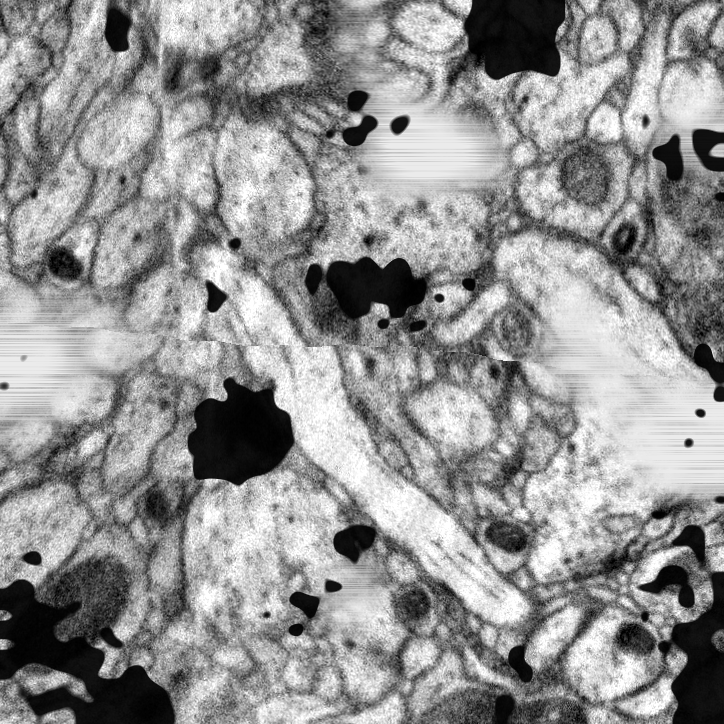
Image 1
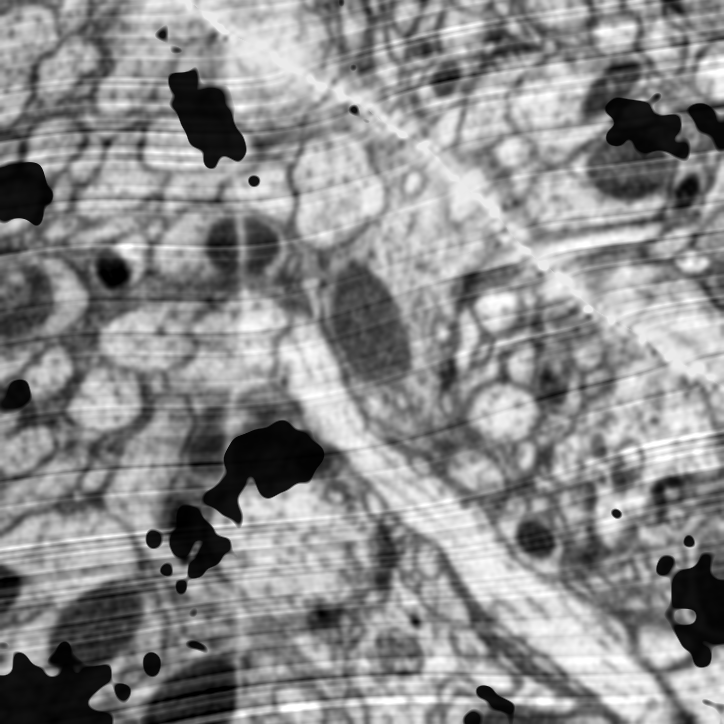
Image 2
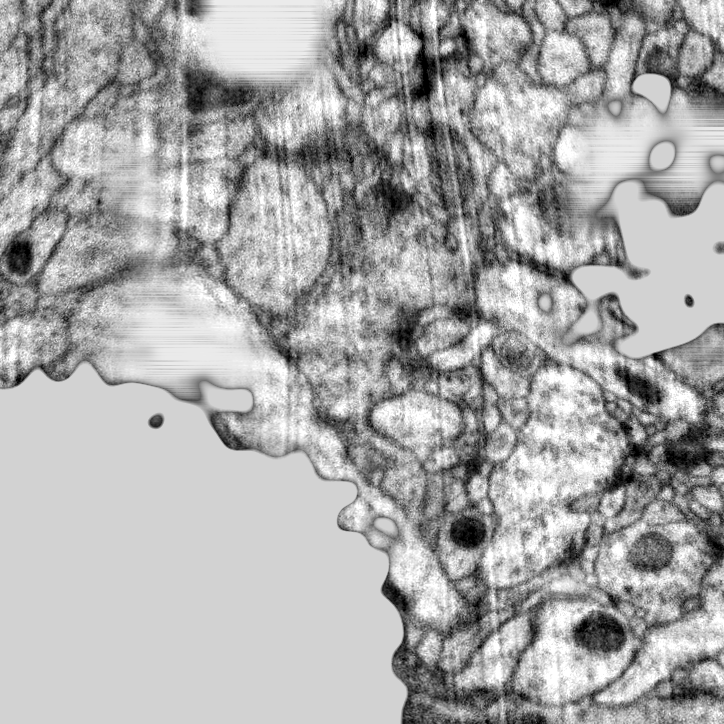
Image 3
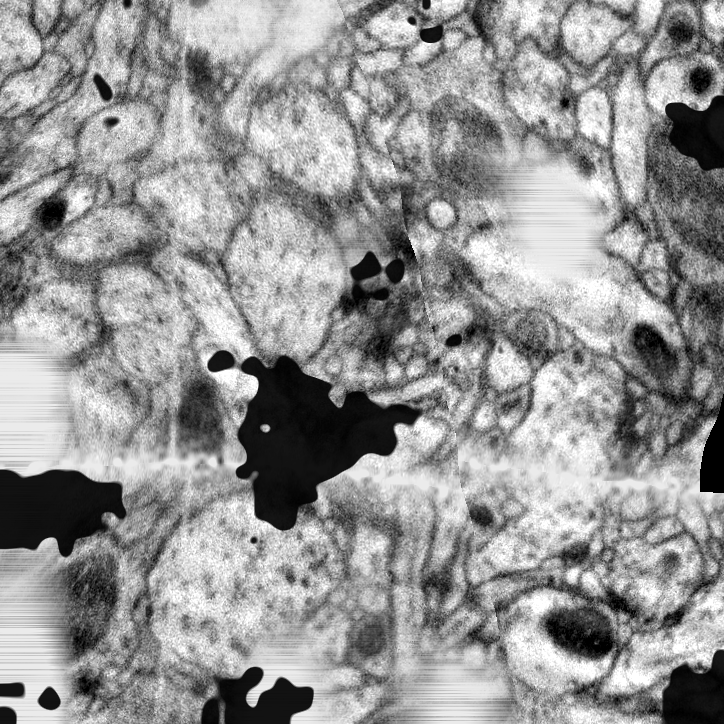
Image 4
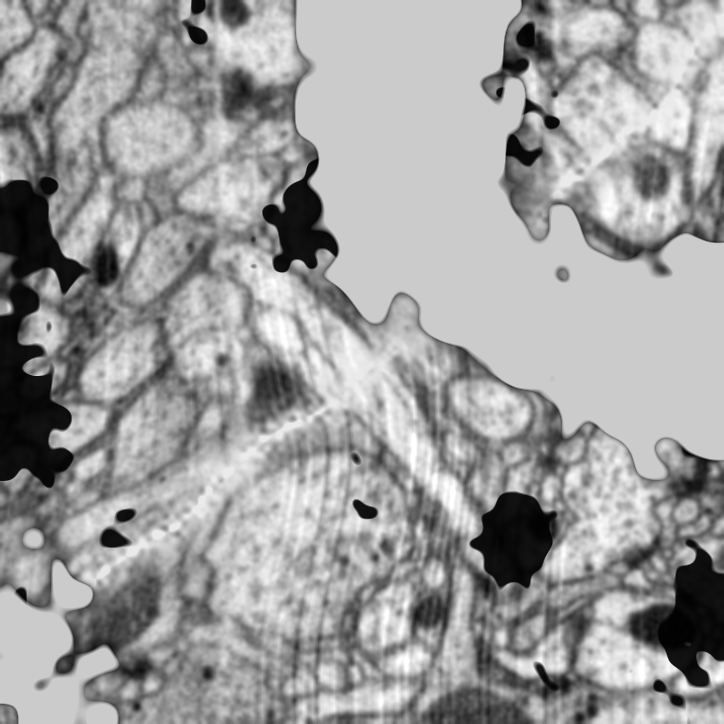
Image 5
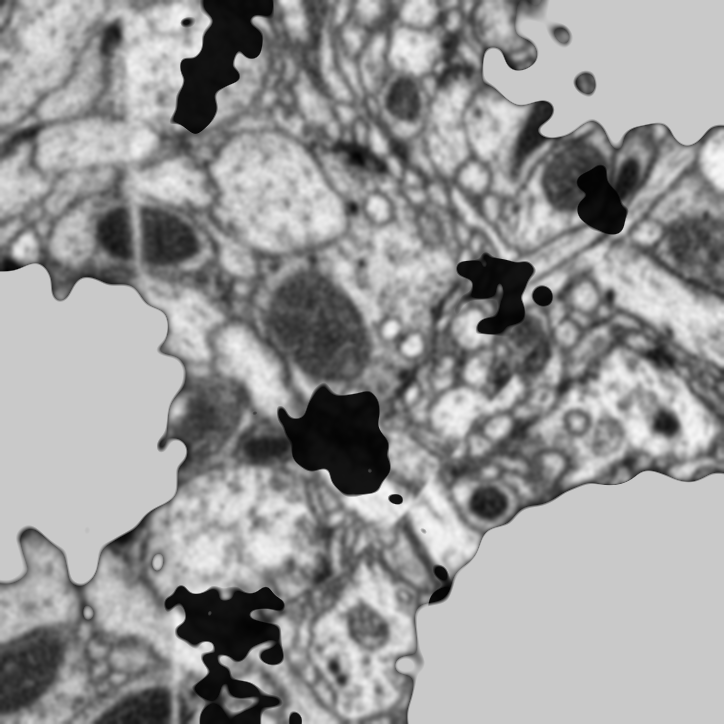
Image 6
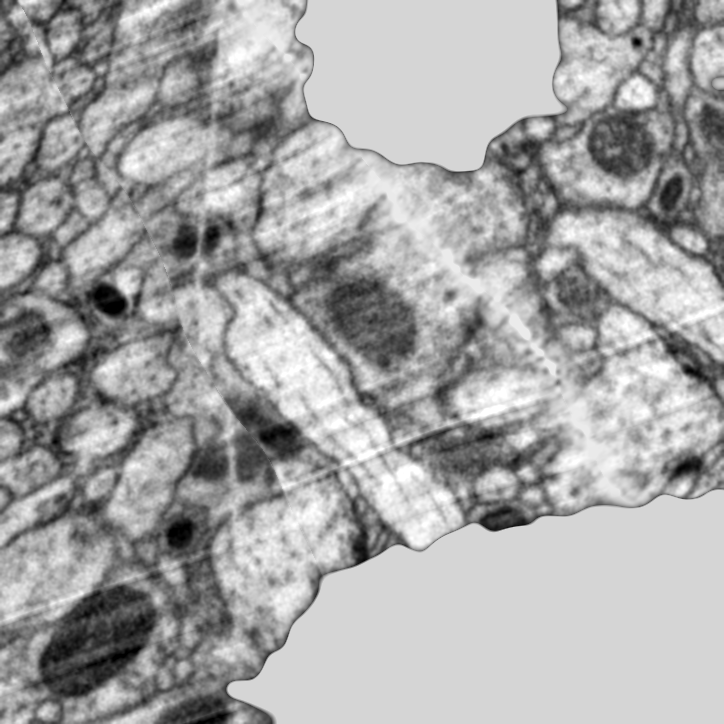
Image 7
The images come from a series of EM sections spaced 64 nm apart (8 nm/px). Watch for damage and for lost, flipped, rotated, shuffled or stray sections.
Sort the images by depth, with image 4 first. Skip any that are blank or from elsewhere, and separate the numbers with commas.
4, 5, 3, 1, 7, 2, 6

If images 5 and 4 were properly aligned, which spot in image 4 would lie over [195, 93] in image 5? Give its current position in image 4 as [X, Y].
[167, 87]

